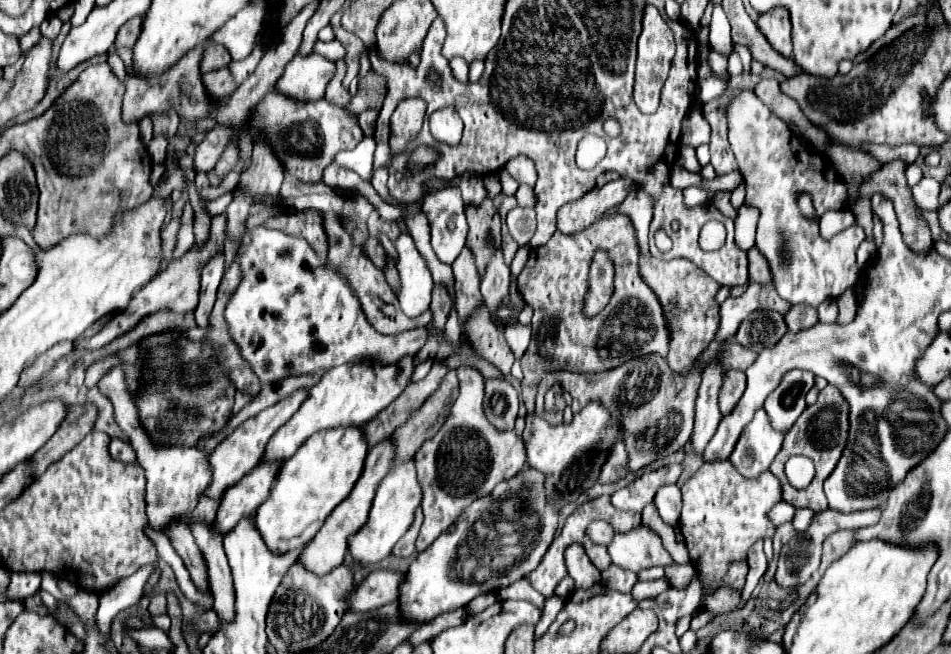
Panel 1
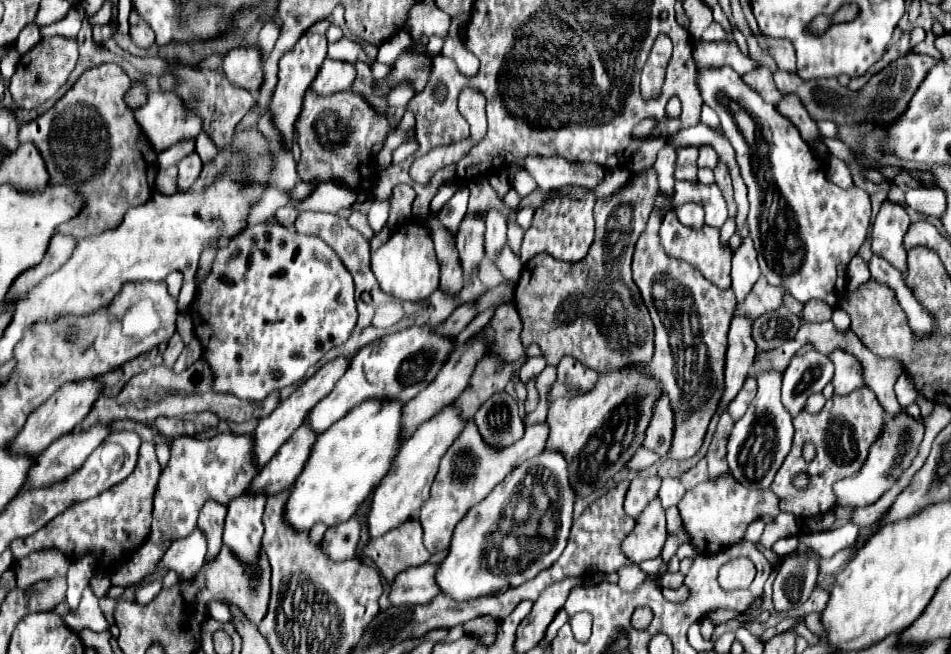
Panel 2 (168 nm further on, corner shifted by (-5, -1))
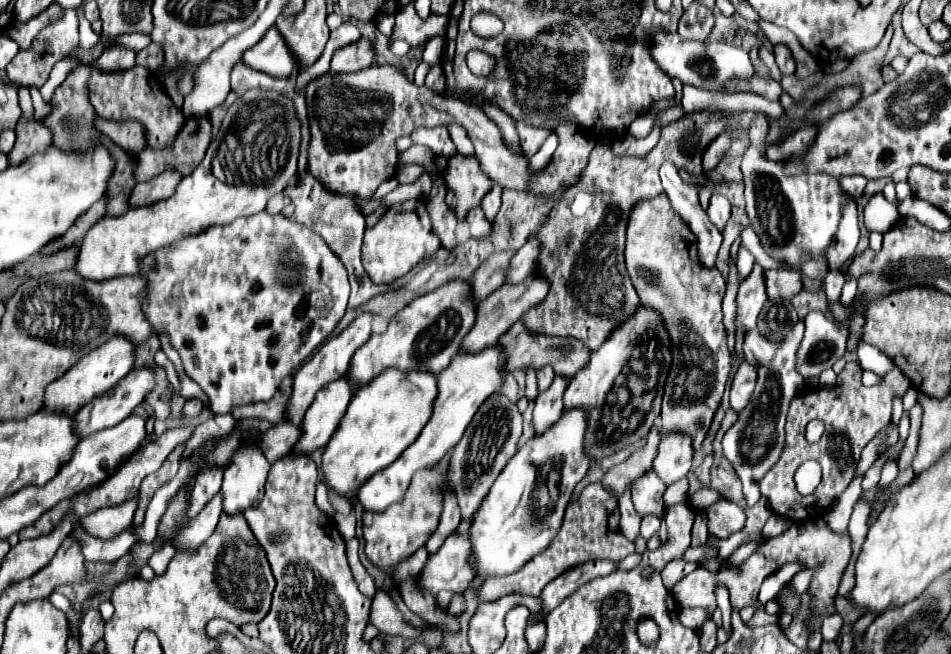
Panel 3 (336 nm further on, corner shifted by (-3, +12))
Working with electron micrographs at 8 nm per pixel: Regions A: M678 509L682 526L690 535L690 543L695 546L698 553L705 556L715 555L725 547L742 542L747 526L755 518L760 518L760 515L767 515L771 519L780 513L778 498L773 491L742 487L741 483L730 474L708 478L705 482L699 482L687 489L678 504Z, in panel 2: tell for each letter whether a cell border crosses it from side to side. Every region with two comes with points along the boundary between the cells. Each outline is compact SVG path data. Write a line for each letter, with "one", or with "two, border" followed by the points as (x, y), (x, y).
A: one

